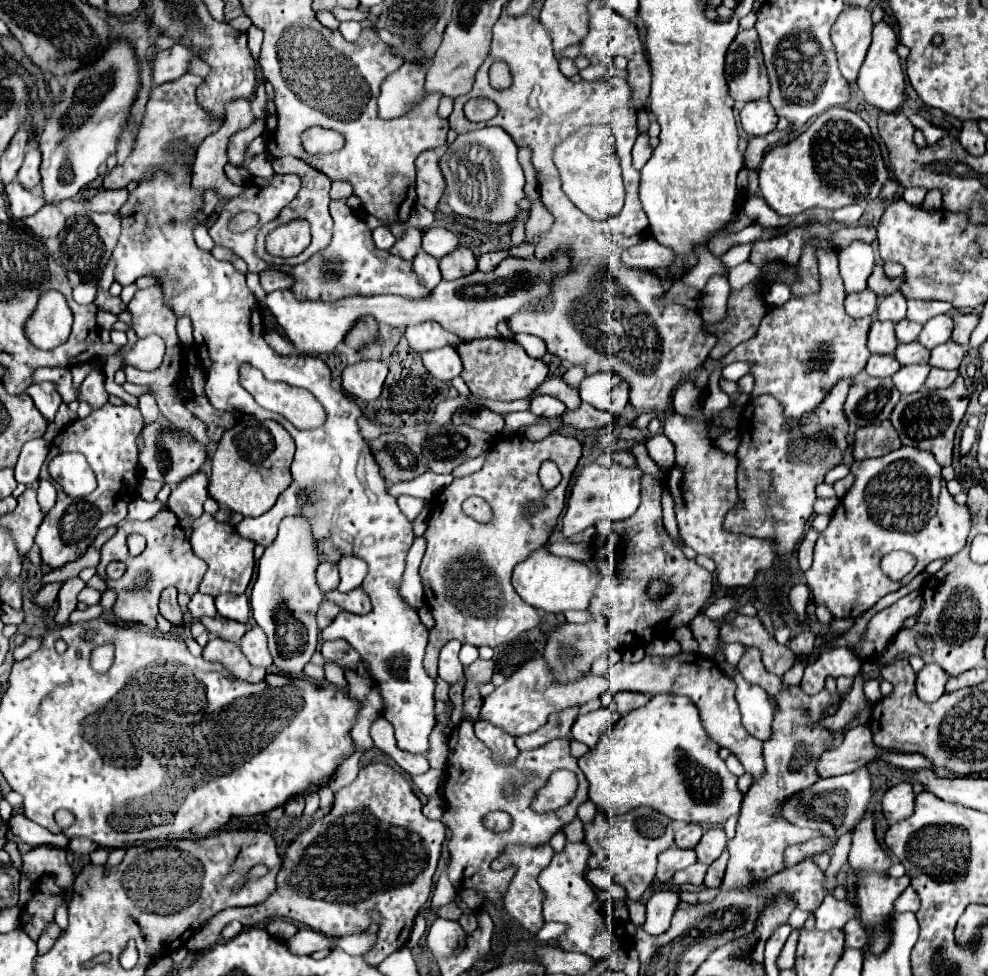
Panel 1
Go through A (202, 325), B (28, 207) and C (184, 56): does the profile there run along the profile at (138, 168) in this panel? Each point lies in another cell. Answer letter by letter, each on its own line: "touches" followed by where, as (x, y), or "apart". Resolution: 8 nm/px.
A: touches (184, 142)
B: apart
C: touches (171, 81)

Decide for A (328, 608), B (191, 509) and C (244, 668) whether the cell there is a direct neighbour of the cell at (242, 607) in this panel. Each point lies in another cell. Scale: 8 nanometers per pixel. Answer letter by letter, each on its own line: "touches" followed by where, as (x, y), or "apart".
A: apart
B: apart
C: apart

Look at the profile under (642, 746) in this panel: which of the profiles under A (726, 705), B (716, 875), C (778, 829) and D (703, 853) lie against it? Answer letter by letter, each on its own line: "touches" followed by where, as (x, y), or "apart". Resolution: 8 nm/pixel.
A: touches (697, 709)
B: apart
C: touches (741, 804)
D: touches (713, 825)

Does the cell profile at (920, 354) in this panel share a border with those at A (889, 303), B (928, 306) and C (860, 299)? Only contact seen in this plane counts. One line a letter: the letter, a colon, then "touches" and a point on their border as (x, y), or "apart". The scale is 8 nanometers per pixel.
A: apart
B: apart
C: apart

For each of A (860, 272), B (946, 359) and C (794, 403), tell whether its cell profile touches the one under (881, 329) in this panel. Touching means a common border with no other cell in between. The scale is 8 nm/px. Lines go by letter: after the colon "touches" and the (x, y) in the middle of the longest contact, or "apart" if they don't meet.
A: apart
B: apart
C: touches (867, 336)

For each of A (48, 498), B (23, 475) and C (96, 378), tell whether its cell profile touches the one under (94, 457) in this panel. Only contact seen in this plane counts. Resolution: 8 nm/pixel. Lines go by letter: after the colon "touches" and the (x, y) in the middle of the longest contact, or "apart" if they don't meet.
A: touches (54, 501)
B: touches (44, 461)
C: touches (101, 406)

